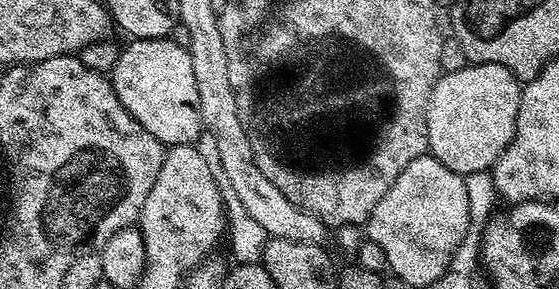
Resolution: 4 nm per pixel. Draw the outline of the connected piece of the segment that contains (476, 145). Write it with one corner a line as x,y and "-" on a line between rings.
467,63
464,70
443,72
430,95
426,111
428,126
429,155
436,157
448,170
463,178
471,178
477,172
493,169
494,163
502,157
502,151
512,142
518,111
522,101
523,85
504,66
499,64

